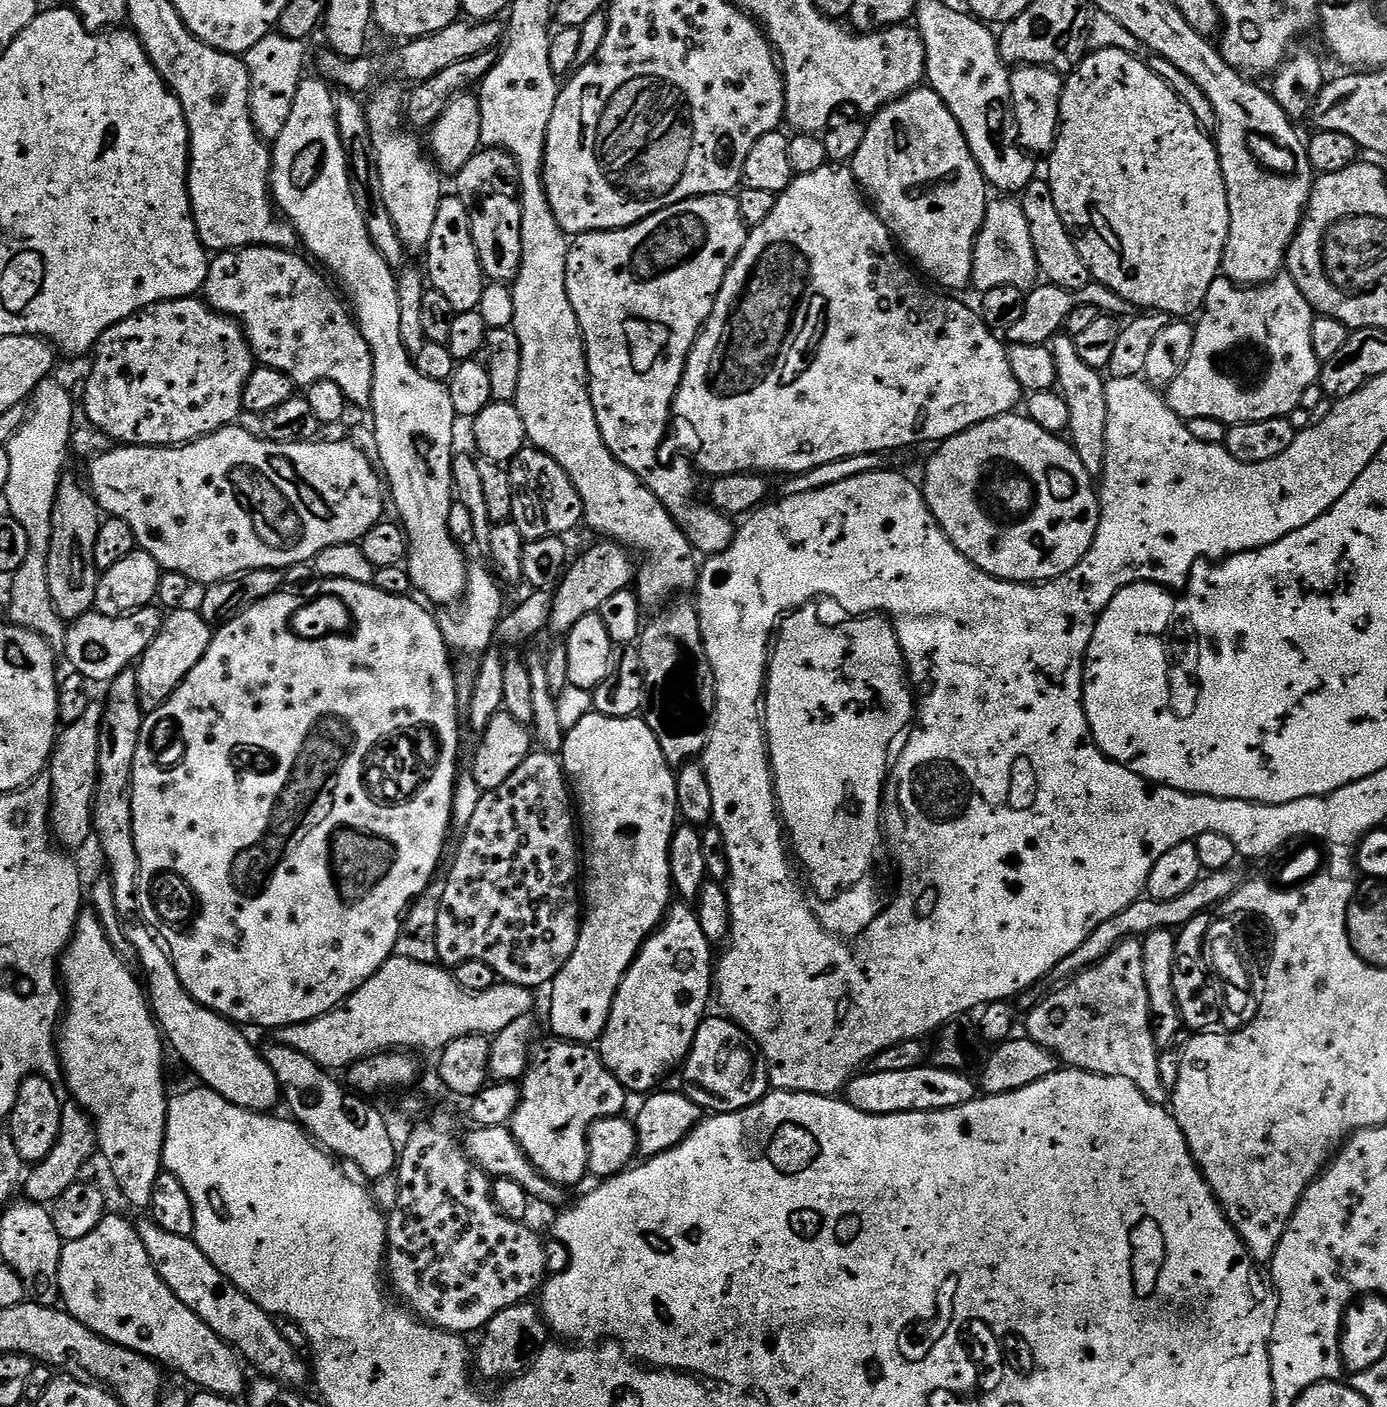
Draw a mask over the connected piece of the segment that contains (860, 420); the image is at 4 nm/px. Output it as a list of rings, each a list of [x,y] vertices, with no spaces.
[[[825,166],[822,170],[814,170],[814,174],[796,176],[792,183],[789,184],[788,189],[777,195],[776,205],[774,206],[774,211],[770,213],[770,218],[766,218],[766,222],[755,225],[755,227],[749,231],[746,242],[738,254],[738,258],[732,263],[730,270],[726,274],[726,278],[722,282],[722,290],[714,302],[714,310],[710,314],[710,318],[704,323],[704,329],[701,330],[700,337],[694,342],[694,346],[690,350],[688,361],[686,362],[686,370],[682,374],[682,382],[678,386],[678,394],[676,395],[674,405],[674,436],[676,432],[677,446],[685,448],[688,452],[692,452],[688,454],[690,454],[693,465],[695,465],[701,473],[709,472],[709,477],[712,478],[725,476],[726,474],[738,474],[739,472],[759,472],[761,474],[784,472],[783,474],[795,474],[797,472],[809,472],[818,466],[822,466],[826,462],[838,462],[842,458],[850,458],[851,456],[861,456],[862,454],[870,454],[871,452],[887,454],[887,452],[894,451],[895,448],[908,448],[911,444],[924,444],[927,440],[943,442],[949,440],[952,436],[958,435],[959,432],[966,431],[967,428],[973,428],[982,422],[986,422],[990,418],[1009,415],[1009,413],[1015,409],[1012,407],[1014,407],[1019,400],[1021,403],[1022,389],[1018,378],[1014,378],[1014,370],[1010,370],[1010,358],[1008,357],[1008,348],[1006,347],[1005,341],[1001,339],[997,333],[993,332],[992,329],[984,325],[984,320],[980,317],[980,313],[975,307],[967,308],[962,301],[951,300],[951,298],[948,297],[951,295],[941,294],[939,291],[936,291],[937,293],[931,292],[931,290],[927,288],[929,285],[925,283],[923,279],[920,281],[919,278],[921,279],[921,277],[909,267],[905,257],[898,251],[888,227],[885,226],[880,220],[880,217],[877,216],[875,207],[869,203],[860,185],[856,183],[856,175],[852,173],[851,167]]]

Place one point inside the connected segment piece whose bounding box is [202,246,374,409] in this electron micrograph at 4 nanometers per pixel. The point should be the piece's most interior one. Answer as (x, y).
(293, 322)

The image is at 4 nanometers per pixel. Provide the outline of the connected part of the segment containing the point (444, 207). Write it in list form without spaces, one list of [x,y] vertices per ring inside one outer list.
[[[449,194],[441,199],[438,214],[434,217],[434,230],[430,230],[426,255],[428,255],[427,283],[436,288],[438,294],[443,294],[457,313],[477,311],[486,287],[486,277],[480,265],[478,250],[474,246],[470,214],[459,196]]]

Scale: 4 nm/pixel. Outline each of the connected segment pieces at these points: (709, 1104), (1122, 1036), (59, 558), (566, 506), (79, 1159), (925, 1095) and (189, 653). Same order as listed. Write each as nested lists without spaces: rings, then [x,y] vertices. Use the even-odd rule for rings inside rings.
[[[705,1015],[698,1026],[688,1059],[682,1065],[685,1082],[692,1088],[700,1088],[698,1103],[701,1109],[712,1114],[737,1112],[759,1104],[770,1088],[768,1065],[760,1055],[760,1049],[740,1025],[723,1015],[712,1015]]]
[[[1133,938],[1124,940],[1106,959],[1099,960],[1092,968],[1080,972],[1067,981],[1057,992],[1045,995],[1035,1008],[1027,1013],[1028,1031],[1026,1036],[1050,1051],[1069,1069],[1093,1072],[1110,1078],[1126,1078],[1134,1082],[1146,1098],[1156,1104],[1167,1105],[1170,1092],[1159,1078],[1161,1049],[1156,1047],[1150,1018],[1150,998],[1146,998],[1146,977],[1142,975],[1142,943]]]
[[[65,474],[60,479],[52,515],[52,537],[48,555],[50,598],[54,598],[54,606],[65,622],[77,620],[82,614],[93,611],[96,603],[98,569],[94,562],[94,538],[98,538],[102,509],[91,491],[81,484],[72,474]]]
[[[526,446],[510,462],[512,485],[514,486],[514,510],[511,523],[518,526],[524,535],[525,541],[546,538],[547,536],[563,537],[564,532],[572,532],[576,527],[581,527],[584,518],[582,498],[570,482],[566,470],[554,462],[544,452]]]
[[[68,1102],[60,1109],[62,1122],[58,1130],[58,1138],[54,1142],[54,1150],[46,1154],[46,1158],[38,1164],[31,1165],[26,1179],[22,1184],[23,1195],[31,1200],[33,1204],[51,1205],[53,1200],[57,1200],[70,1186],[74,1186],[81,1179],[80,1171],[88,1164],[88,1159],[98,1152],[96,1142],[96,1125],[92,1122],[92,1117],[75,1102]]]
[[[935,1066],[898,1070],[891,1074],[878,1074],[871,1070],[864,1070],[853,1076],[846,1085],[848,1103],[866,1114],[875,1116],[950,1110],[977,1099],[977,1096],[978,1084],[973,1077],[963,1076],[954,1070],[942,1070]]]
[[[181,606],[173,608],[167,613],[158,630],[158,638],[150,642],[135,665],[136,685],[138,686],[138,702],[140,711],[147,714],[158,710],[182,686],[182,682],[202,662],[206,650],[210,646],[214,635],[213,625],[210,625],[200,617],[195,607]]]

